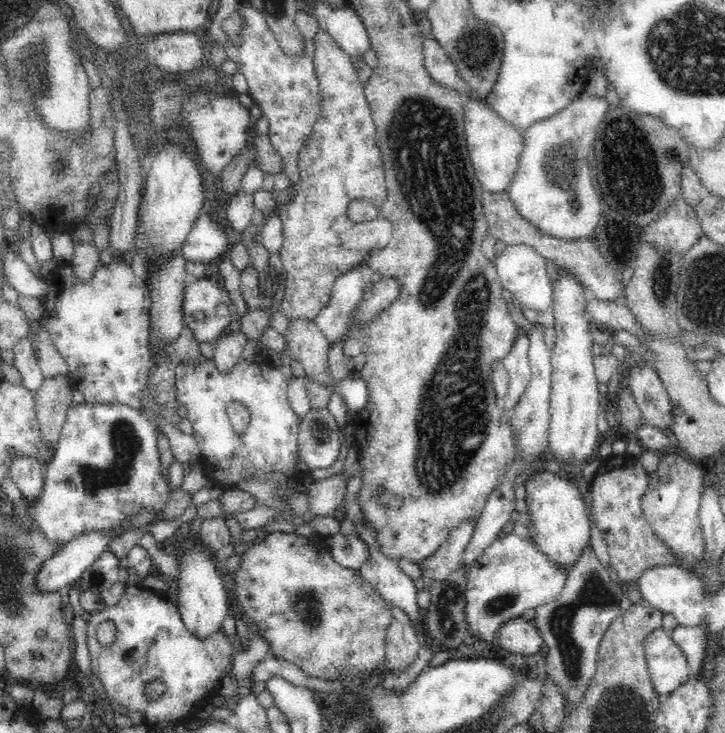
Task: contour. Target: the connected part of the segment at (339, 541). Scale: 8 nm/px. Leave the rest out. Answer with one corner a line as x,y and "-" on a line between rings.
339,532
323,537
323,539
329,546
332,558
340,566
359,570
363,564
367,564
368,546
364,540
360,540
355,534
346,535

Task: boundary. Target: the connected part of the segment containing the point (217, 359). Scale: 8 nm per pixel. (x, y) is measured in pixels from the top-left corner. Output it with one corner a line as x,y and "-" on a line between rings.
241,330
215,339
213,360
222,375
228,375
234,369
248,340

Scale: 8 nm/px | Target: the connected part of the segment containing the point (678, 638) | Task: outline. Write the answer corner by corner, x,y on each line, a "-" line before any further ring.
677,625
670,635
672,640
685,654
689,666
689,673
696,678
703,678
702,664
708,650
708,625
682,626

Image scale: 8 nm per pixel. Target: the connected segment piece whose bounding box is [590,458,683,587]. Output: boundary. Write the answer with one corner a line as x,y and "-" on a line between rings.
636,458
636,466
634,464
622,464
618,468
610,468
606,472
602,468
602,474
596,474
596,478
592,478
592,510
596,516
596,526
600,528
604,540
606,540
607,549
609,550
609,559
614,570
616,570
619,582
627,587
630,582
636,582
639,574
646,568
654,565
678,565
683,568
683,564
675,558
673,552
655,535
652,527
646,522
643,516
641,500
648,488
649,473
640,466
640,461

